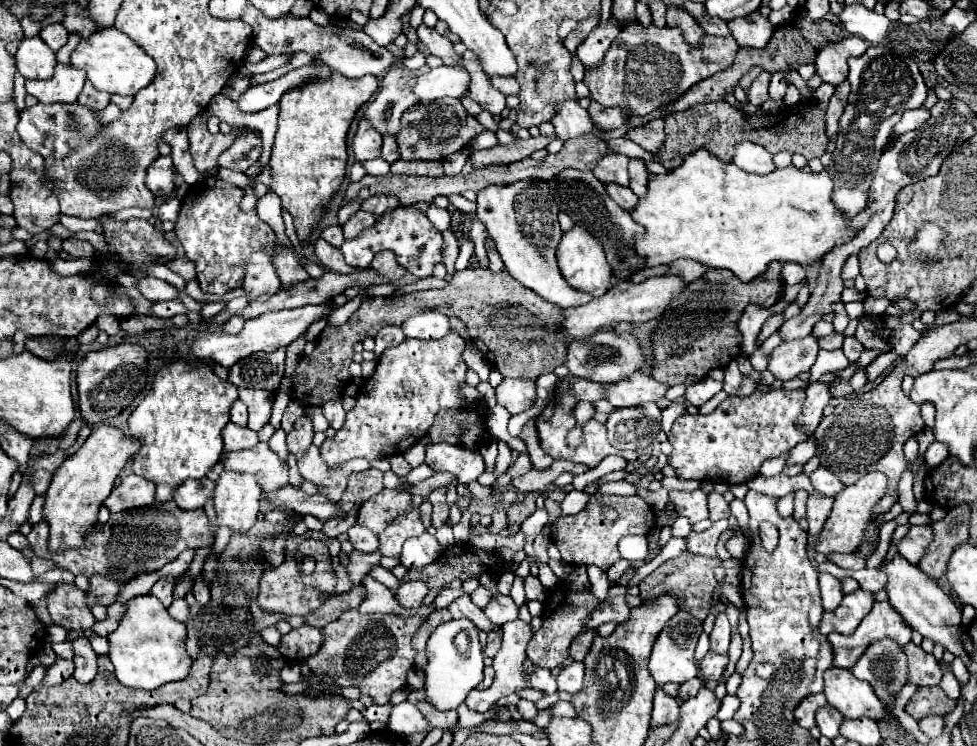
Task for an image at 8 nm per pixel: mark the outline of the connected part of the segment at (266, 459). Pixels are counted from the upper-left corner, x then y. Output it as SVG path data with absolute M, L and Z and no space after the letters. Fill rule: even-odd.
M259 442L251 450L229 452L223 458L223 464L227 470L255 474L263 492L281 490L289 484L289 466L269 448L267 442Z

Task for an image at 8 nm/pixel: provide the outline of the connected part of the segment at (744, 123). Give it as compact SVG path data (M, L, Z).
M725 100L723 102L709 102L709 104L697 104L689 110L675 112L665 116L665 132L667 140L657 154L663 158L665 168L677 168L683 164L683 158L699 148L709 150L717 158L723 158L723 162L731 162L733 158L733 146L739 140L751 140L759 146L763 146L767 152L777 154L781 150L793 152L793 154L803 154L807 160L811 158L821 158L827 150L829 138L825 134L825 118L823 110L817 108L815 102L801 102L791 108L783 108L777 114L745 114L739 108L729 106Z

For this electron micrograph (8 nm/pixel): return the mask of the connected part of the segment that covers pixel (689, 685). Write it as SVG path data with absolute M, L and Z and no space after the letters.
M693 678L693 680L687 680L685 684L681 684L681 688L679 688L679 696L681 698L691 698L691 696L695 696L699 690L703 688L703 682L699 680L699 678Z

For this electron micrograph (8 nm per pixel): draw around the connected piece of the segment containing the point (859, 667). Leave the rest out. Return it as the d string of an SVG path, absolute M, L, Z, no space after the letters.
M879 640L865 650L851 672L855 678L867 680L875 694L883 698L887 706L891 706L895 694L907 680L907 656L897 642Z

